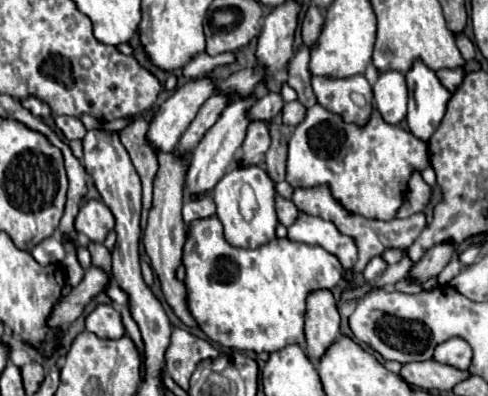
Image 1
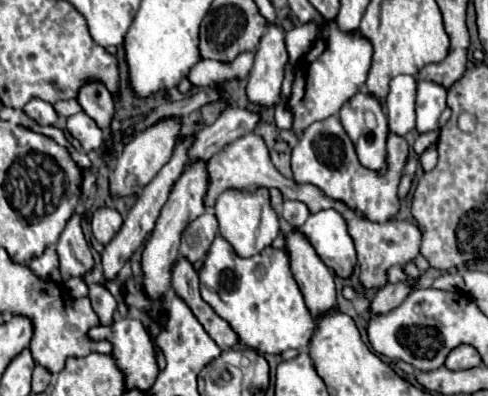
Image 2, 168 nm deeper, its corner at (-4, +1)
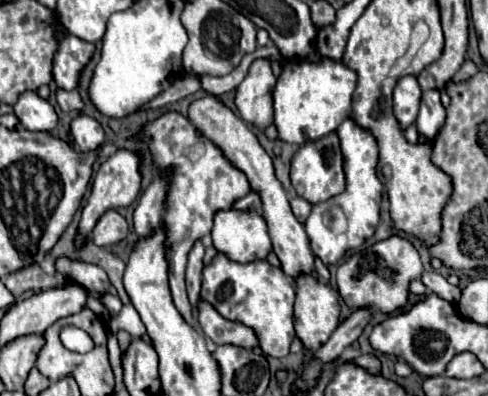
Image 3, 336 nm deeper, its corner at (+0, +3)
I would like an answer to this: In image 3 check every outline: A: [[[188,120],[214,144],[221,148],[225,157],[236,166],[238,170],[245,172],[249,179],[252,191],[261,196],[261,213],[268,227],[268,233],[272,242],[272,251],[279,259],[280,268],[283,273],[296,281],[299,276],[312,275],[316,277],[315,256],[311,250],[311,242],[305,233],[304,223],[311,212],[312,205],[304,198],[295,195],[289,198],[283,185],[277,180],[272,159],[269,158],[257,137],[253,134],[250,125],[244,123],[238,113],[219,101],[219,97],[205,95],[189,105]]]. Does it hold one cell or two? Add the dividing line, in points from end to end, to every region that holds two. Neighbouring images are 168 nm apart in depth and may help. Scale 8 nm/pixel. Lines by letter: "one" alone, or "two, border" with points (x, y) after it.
A: two, border (290, 198), (290, 210), (294, 217), (303, 224)

